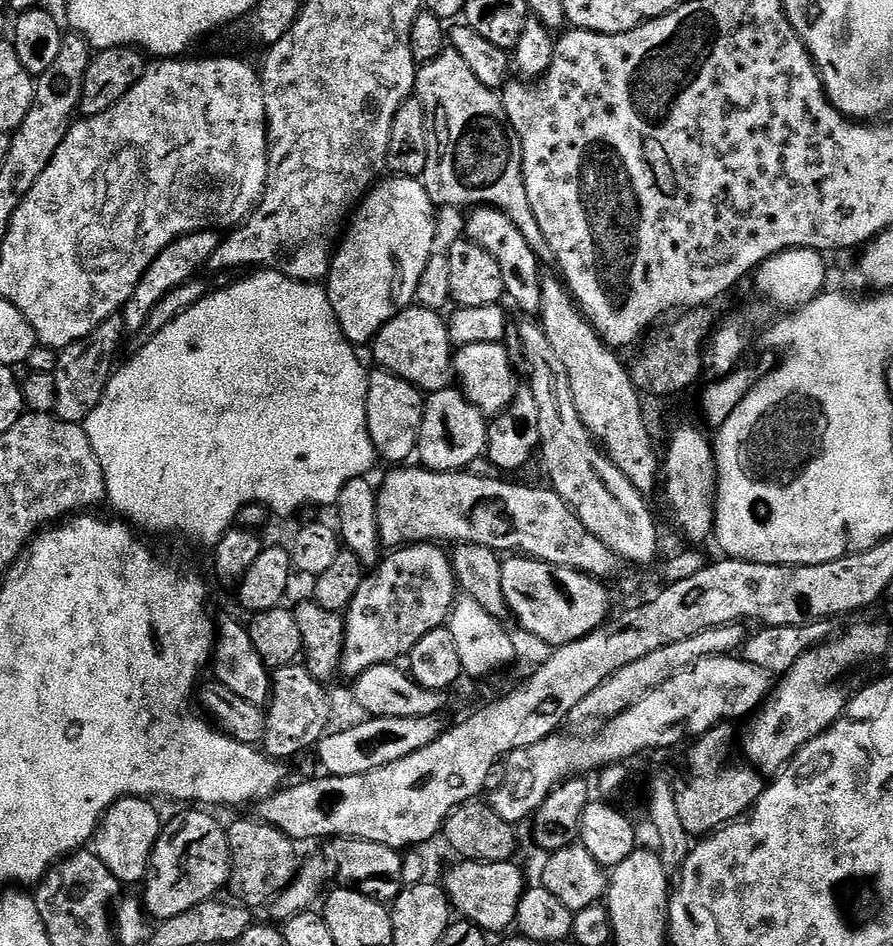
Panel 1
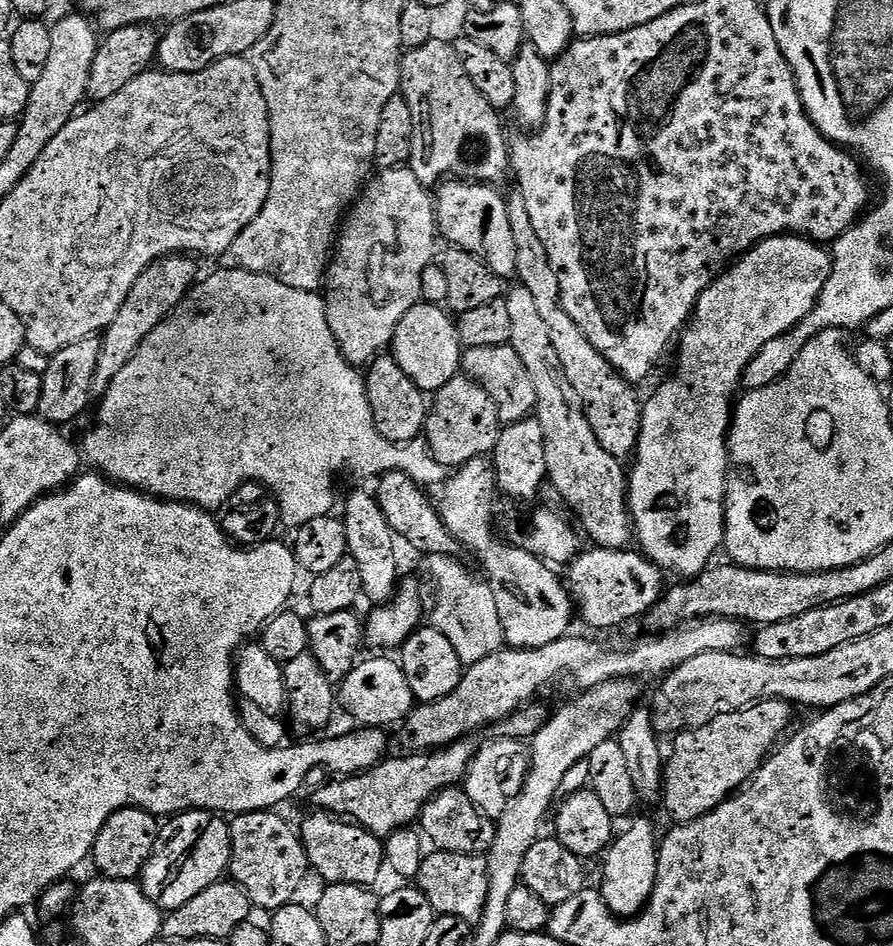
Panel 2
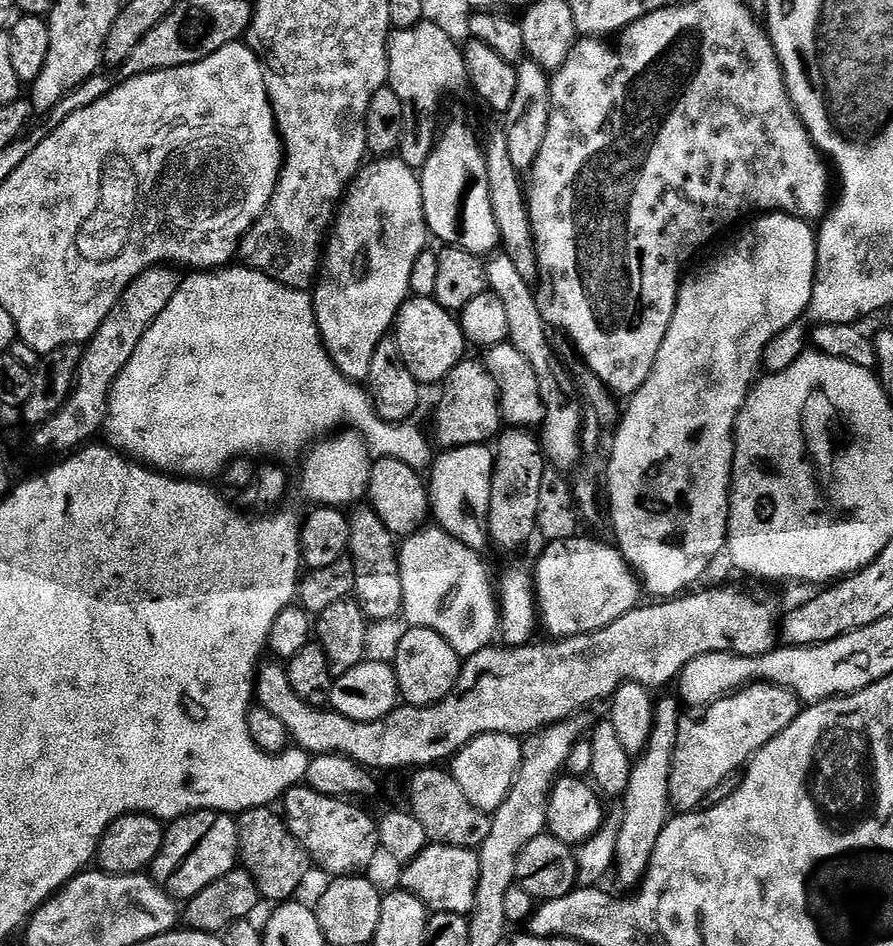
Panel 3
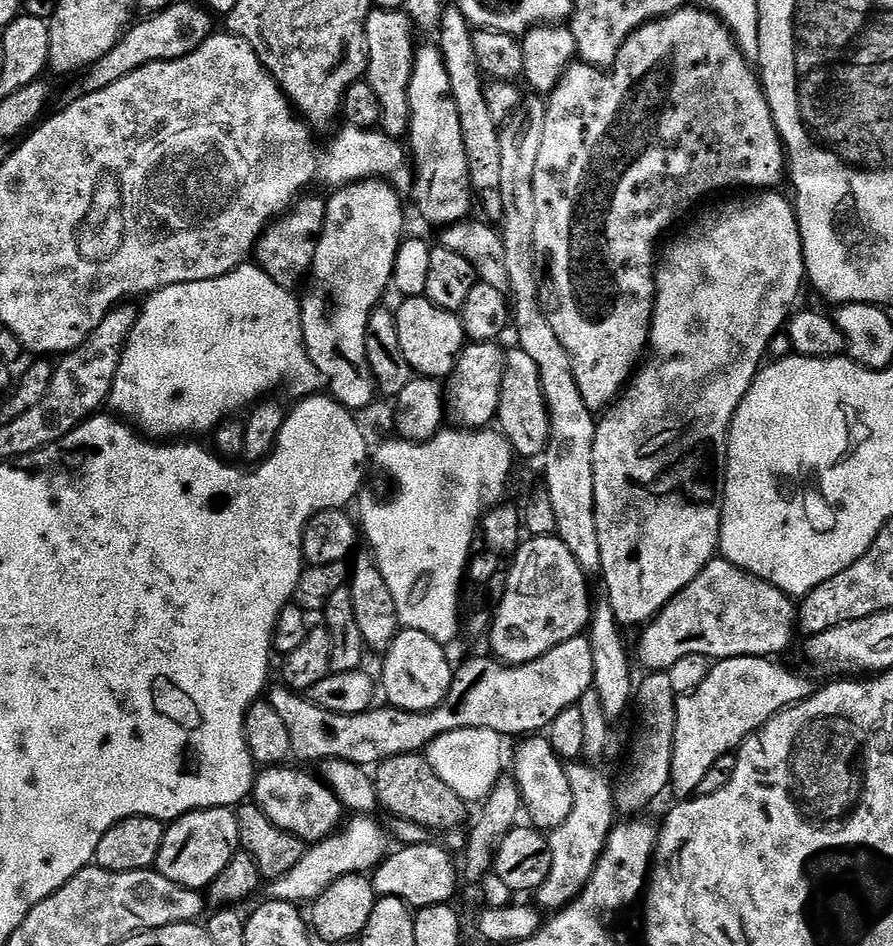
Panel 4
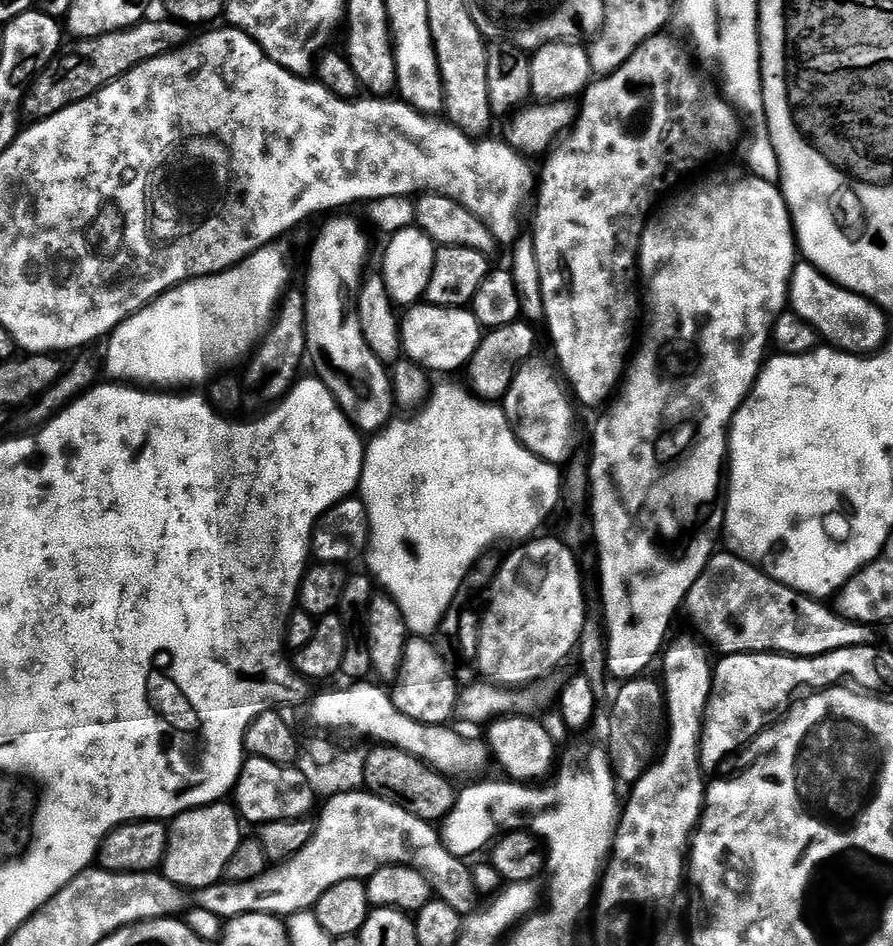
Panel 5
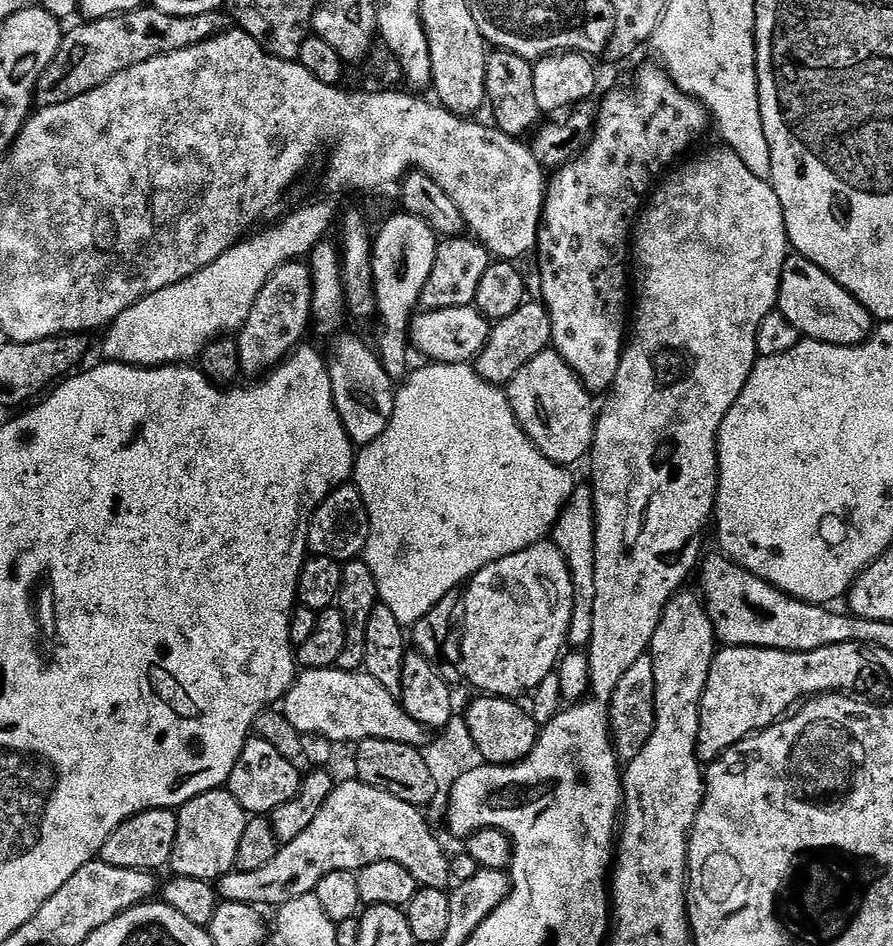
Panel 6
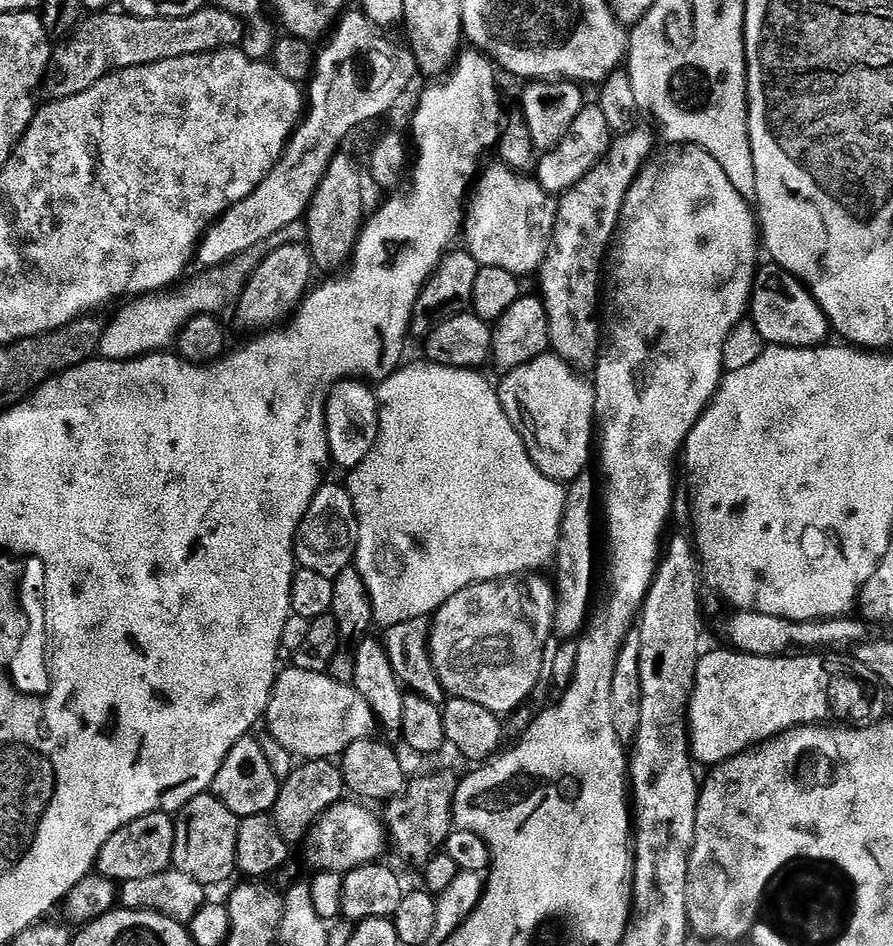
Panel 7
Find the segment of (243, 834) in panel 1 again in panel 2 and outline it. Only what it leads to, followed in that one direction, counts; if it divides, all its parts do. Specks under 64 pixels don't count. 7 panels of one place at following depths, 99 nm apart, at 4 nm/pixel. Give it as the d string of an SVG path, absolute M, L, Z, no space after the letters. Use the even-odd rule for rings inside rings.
M279 811L241 812L230 820L232 857L228 872L232 883L237 884L250 898L253 909L265 908L268 914L284 908L297 899L296 891L310 876L308 855L297 829L279 816Z

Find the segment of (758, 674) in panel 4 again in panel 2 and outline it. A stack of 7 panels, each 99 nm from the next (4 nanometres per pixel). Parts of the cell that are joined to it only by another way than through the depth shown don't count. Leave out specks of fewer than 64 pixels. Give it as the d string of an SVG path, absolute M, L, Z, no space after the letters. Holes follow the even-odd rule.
M758 700L747 708L719 712L713 720L706 722L702 727L689 728L688 731L679 733L675 737L676 745L672 748L673 756L667 757L666 767L662 772L664 806L673 816L673 821L688 824L707 812L716 812L724 799L725 803L733 794L739 793L759 772L762 761L773 751L777 741L789 731L788 723L792 720L792 712L793 705L786 700Z

